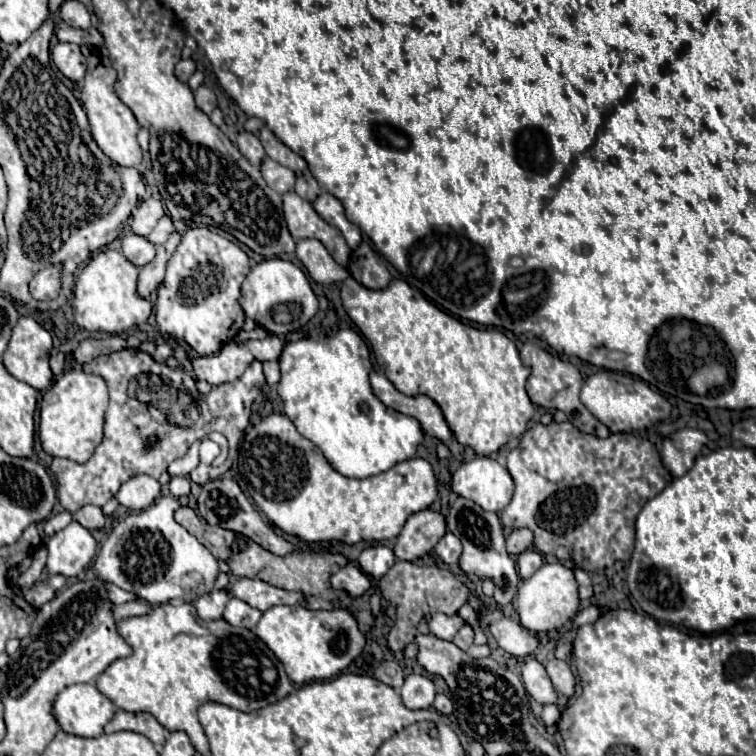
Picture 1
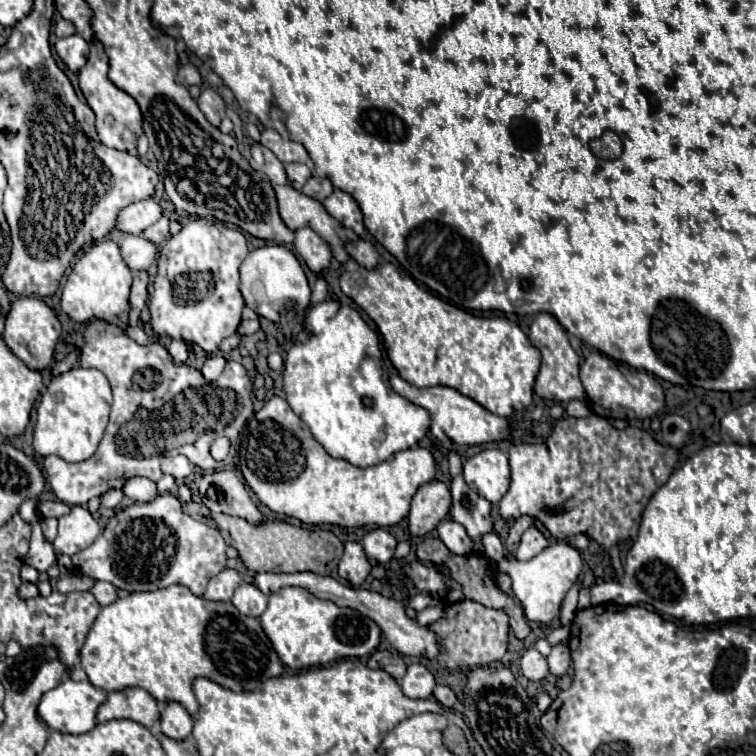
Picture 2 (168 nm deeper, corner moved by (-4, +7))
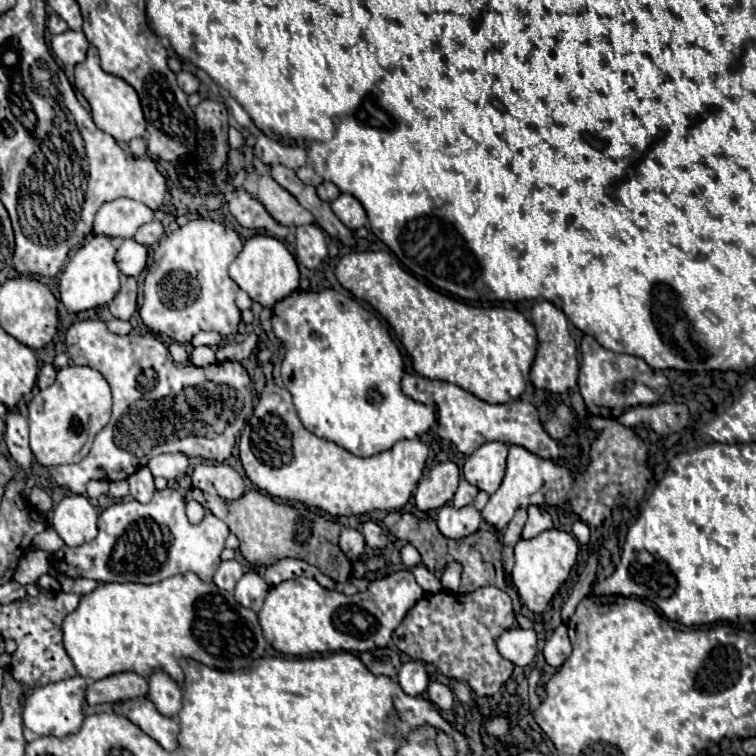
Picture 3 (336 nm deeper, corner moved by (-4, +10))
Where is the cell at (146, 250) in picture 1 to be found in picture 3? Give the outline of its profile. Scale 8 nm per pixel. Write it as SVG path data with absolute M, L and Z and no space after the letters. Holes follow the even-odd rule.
M125 238L117 250L115 262L125 276L139 276L147 266L147 248L133 238Z

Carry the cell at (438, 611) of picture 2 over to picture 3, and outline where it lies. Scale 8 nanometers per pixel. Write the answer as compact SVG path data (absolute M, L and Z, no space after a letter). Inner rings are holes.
M399 570L385 578L377 578L365 592L353 596L327 590L311 578L293 578L269 590L269 596L259 612L259 624L267 642L277 652L287 656L309 656L343 650L361 654L387 646L393 630L423 594L423 588L415 582L409 570Z

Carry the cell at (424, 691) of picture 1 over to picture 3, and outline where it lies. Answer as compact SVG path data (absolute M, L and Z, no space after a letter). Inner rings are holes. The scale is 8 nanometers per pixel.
M415 660L405 662L399 672L399 684L409 696L423 696L427 684L429 684L429 676L427 676L425 666Z

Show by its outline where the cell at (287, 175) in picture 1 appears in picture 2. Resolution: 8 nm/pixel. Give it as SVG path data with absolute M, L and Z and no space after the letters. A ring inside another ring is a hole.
M289 163L289 165L285 165L285 169L287 169L287 177L289 177L291 185L297 191L301 191L303 185L307 183L307 179L311 177L311 169L307 165L301 165L301 163Z

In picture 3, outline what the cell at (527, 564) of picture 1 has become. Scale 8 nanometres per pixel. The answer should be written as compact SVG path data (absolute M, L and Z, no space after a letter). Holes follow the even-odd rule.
M529 506L529 518L527 518L527 524L523 528L523 534L521 538L525 540L531 540L533 536L539 536L541 532L553 528L553 522L551 522L551 516L549 512L537 508L537 506Z

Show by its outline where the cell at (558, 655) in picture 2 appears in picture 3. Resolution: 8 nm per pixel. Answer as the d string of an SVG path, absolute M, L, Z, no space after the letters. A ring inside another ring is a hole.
M565 624L555 628L555 634L551 636L551 640L547 640L543 654L545 654L547 664L553 668L559 668L571 656L571 642L569 642Z

